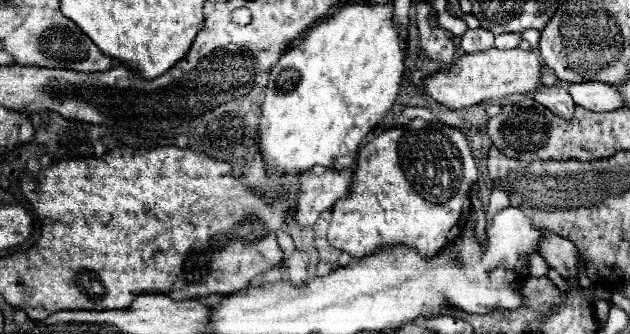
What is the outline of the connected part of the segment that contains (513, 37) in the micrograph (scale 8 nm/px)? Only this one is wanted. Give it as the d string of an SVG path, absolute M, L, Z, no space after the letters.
M500 34L496 36L496 48L506 50L506 48L516 48L522 42L522 34Z

